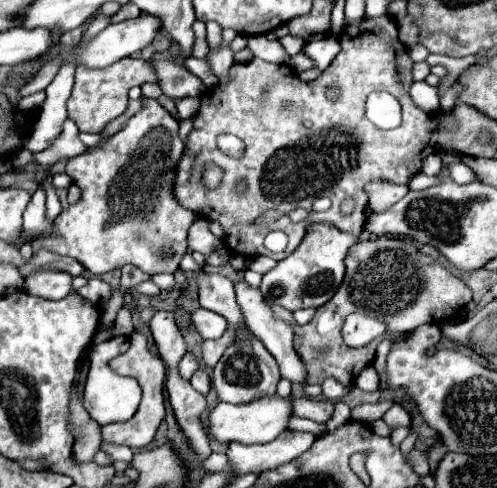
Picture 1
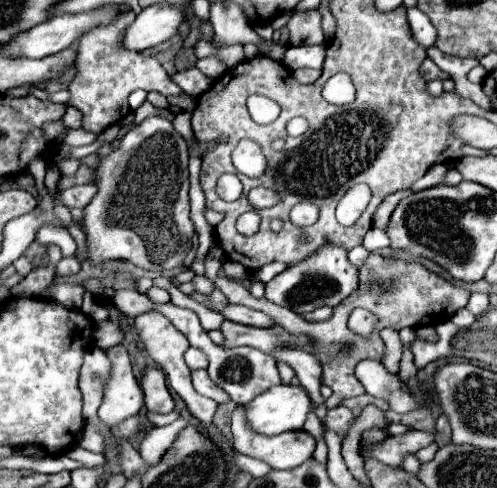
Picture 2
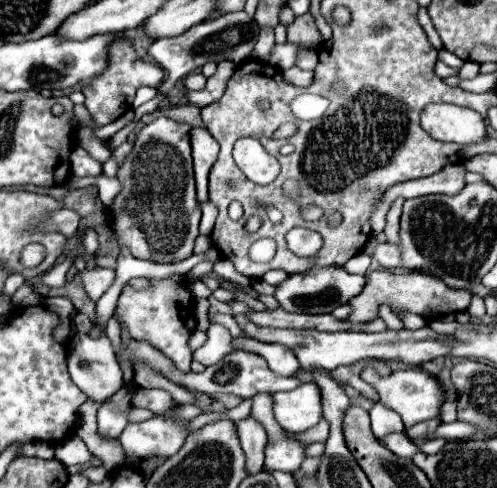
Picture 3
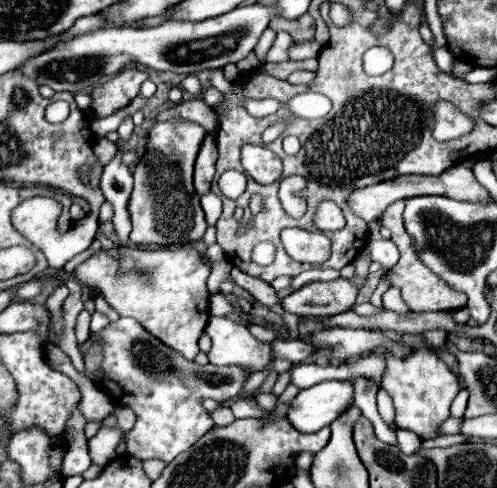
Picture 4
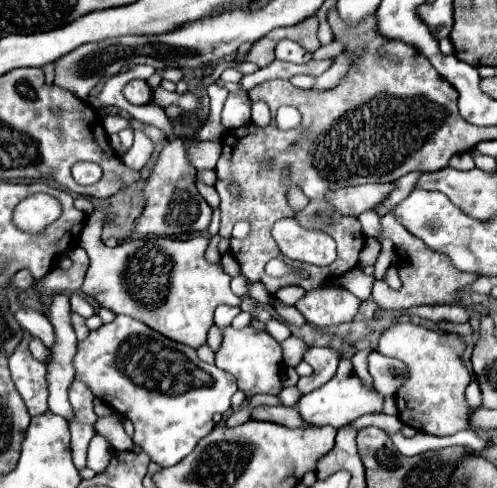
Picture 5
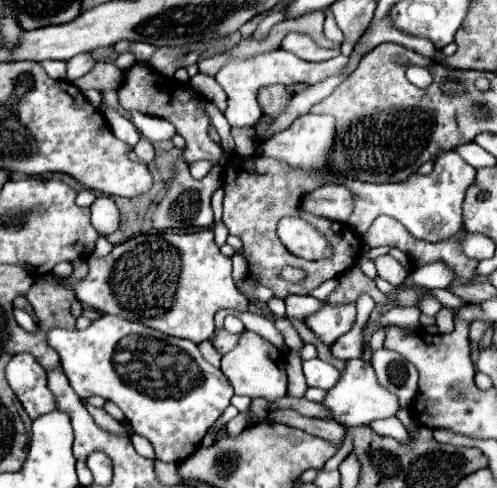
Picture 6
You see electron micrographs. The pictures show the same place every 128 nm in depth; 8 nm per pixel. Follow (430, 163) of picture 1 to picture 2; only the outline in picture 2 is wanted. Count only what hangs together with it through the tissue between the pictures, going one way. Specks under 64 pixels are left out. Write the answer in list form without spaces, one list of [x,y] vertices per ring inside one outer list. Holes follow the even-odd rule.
[[[434,164],[416,184],[412,184],[412,192],[420,192],[420,190],[426,190],[426,188],[434,188],[434,186],[440,186],[444,184],[444,178],[446,178],[446,172],[450,170],[448,164]]]

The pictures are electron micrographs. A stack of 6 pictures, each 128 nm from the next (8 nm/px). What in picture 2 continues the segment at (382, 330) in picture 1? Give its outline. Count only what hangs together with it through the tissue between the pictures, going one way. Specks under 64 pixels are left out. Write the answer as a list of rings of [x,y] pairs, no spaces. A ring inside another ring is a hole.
[[[360,308],[354,310],[352,316],[350,316],[350,320],[348,320],[350,330],[356,332],[356,334],[360,334],[360,336],[368,336],[372,332],[374,324],[376,324],[376,316],[372,316],[370,312],[360,310]]]

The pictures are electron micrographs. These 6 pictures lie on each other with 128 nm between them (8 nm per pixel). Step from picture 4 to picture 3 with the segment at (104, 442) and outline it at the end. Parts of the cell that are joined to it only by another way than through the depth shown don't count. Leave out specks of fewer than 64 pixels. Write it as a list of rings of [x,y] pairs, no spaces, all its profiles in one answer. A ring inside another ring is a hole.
[[[122,386],[98,412],[98,434],[102,438],[118,438],[126,428],[126,410],[130,408],[132,388]]]

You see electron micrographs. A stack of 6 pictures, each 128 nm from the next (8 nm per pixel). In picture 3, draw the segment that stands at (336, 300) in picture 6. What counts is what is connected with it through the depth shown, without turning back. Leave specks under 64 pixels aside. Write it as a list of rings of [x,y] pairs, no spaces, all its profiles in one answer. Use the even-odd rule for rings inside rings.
[[[404,198],[396,199],[396,202],[392,204],[392,208],[390,208],[386,215],[386,228],[384,228],[384,234],[386,234],[390,240],[400,240],[400,217],[404,201]],[[374,270],[368,276],[368,282],[364,286],[364,290],[350,300],[352,306],[352,314],[350,314],[350,322],[366,322],[366,320],[374,320],[378,316],[378,306],[380,304],[388,304],[392,310],[400,308],[400,310],[408,310],[414,314],[420,314],[424,318],[438,318],[444,314],[454,314],[454,312],[462,312],[468,308],[472,294],[468,294],[468,290],[452,290],[448,288],[440,278],[436,276],[426,276],[422,272],[416,270],[404,270],[404,272],[390,272],[390,270]]]

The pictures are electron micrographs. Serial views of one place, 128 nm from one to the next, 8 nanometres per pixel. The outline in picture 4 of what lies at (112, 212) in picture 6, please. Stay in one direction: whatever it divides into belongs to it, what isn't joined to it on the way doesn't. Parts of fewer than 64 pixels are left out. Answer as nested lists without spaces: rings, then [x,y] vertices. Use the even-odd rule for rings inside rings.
[[[194,246],[160,250],[128,248],[128,252],[134,258],[132,272],[120,274],[120,258],[98,252],[82,262],[74,270],[74,276],[80,284],[96,288],[120,316],[138,320],[152,336],[164,340],[166,346],[182,352],[188,360],[194,360],[200,352],[198,338],[210,318],[210,292],[206,286],[210,266]]]

